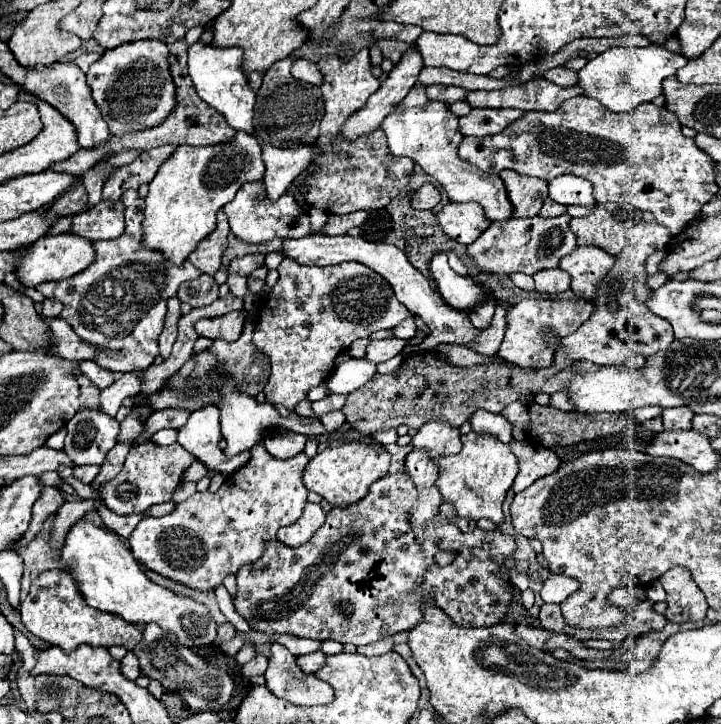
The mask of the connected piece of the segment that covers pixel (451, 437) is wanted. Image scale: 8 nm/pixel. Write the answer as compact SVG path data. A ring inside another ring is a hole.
M432 420L418 430L418 434L412 438L412 446L424 450L430 458L440 458L448 454L458 454L462 442L458 428L452 428L450 424L440 420Z

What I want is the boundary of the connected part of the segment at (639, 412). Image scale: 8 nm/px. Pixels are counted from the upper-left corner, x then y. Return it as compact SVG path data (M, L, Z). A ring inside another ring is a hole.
M652 406L652 408L634 408L634 410L632 410L632 418L634 418L634 422L642 424L642 422L646 422L646 420L650 420L650 418L660 416L660 412L662 412L660 406Z

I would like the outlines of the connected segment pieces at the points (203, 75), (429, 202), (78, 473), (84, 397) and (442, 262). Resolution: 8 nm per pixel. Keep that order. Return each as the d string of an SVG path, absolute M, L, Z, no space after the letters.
M196 40L188 48L188 72L194 82L194 88L198 96L216 108L220 114L226 116L228 124L234 130L244 130L252 134L252 116L254 116L254 106L256 106L256 92L250 88L244 64L242 64L244 52L240 52L238 46L232 48L220 48L212 44L204 44Z
M428 182L412 194L410 206L416 210L432 210L438 202L440 202L440 192L434 184Z
M74 466L74 478L84 484L90 484L96 478L98 470L100 466Z
M84 374L76 376L76 380L80 384L80 404L82 404L82 408L96 408L100 390Z
M444 252L434 254L434 258L430 260L430 272L432 278L436 280L440 296L454 310L468 312L480 306L480 302L492 300L492 294L482 284L478 284L472 276L456 274L448 266L448 258Z

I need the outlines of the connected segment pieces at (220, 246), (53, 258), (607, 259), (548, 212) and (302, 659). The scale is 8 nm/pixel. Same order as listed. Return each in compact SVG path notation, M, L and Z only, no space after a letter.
M218 212L218 226L212 234L208 234L208 238L204 238L200 242L200 246L188 256L188 260L202 272L208 276L214 276L218 272L218 268L222 266L222 254L228 248L228 236L230 228L228 228L228 220L224 216L224 212Z
M72 232L60 234L60 236L50 236L50 238L40 238L38 242L34 242L32 248L22 248L22 250L24 250L24 254L18 260L16 276L28 288L34 288L48 280L70 278L70 276L86 270L88 264L92 264L96 260L96 250L94 250L92 242L88 242L86 238L80 238Z
M578 246L572 254L560 260L560 268L572 278L572 290L576 296L592 300L598 280L612 268L614 256L608 256L596 246Z
M546 198L542 204L542 210L540 210L540 216L542 218L554 218L554 216L560 216L564 212L566 212L566 206L560 206L560 204L552 202L550 198Z
M322 650L318 652L312 652L312 654L306 654L306 656L298 656L298 666L304 670L304 672L318 672L324 662L326 662L326 654Z

